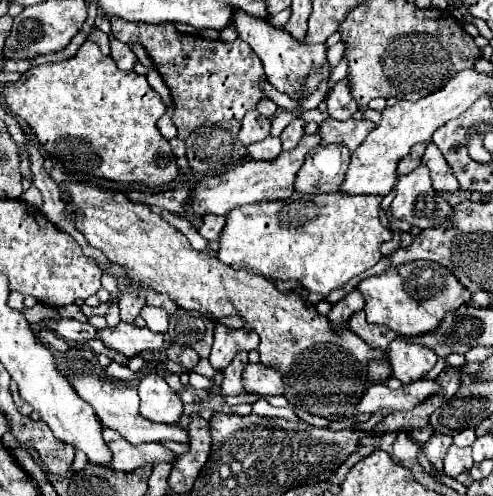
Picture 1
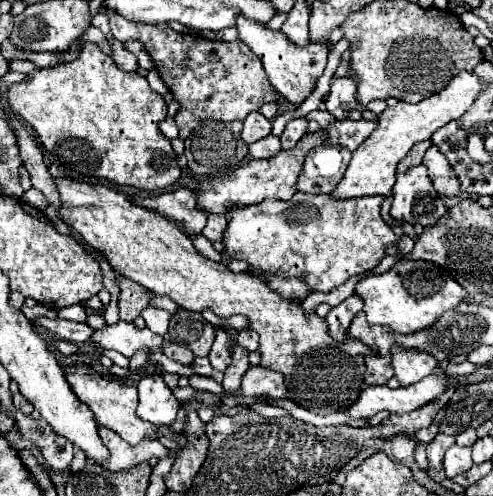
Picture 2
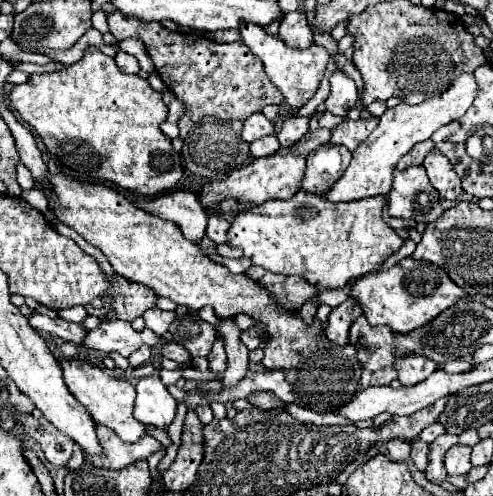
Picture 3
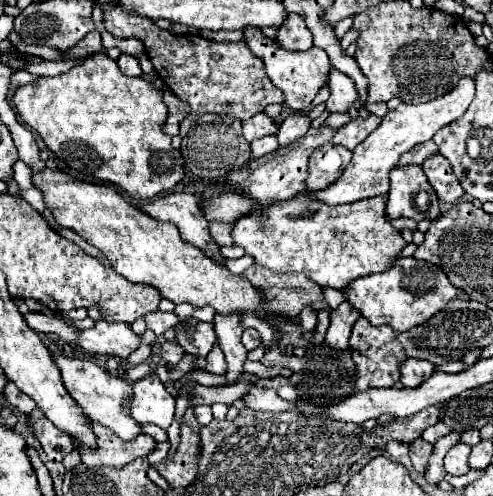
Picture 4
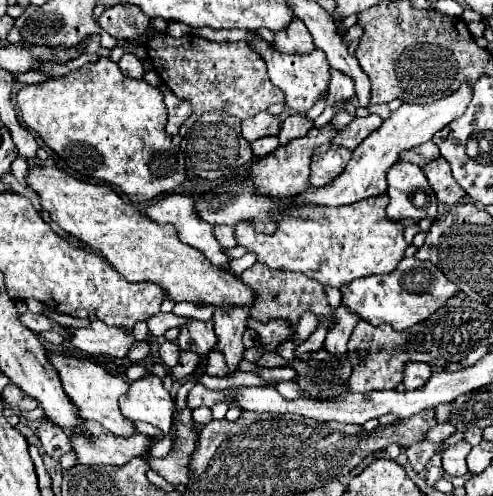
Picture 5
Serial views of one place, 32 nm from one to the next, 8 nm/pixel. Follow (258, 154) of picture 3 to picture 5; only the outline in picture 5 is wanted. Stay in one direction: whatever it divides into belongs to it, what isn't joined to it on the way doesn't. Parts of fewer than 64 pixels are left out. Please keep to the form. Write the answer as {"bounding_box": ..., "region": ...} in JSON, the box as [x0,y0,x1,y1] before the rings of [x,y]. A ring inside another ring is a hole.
{"bounding_box":[252,136,280,158],"region":[[[264,136],[262,140],[254,140],[252,150],[254,150],[254,156],[264,158],[264,156],[268,156],[270,152],[274,152],[278,146],[280,146],[280,144],[278,144],[278,138],[276,138],[276,136]]]}

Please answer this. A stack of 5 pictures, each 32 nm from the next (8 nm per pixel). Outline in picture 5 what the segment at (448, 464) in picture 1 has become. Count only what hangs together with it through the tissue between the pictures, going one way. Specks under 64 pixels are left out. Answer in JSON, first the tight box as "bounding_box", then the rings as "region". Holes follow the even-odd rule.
{"bounding_box":[442,442,470,476],"region":[[[458,442],[454,446],[450,446],[444,454],[442,454],[442,466],[446,470],[446,474],[450,476],[464,476],[468,472],[466,468],[466,454],[470,452],[470,444],[468,442]]]}

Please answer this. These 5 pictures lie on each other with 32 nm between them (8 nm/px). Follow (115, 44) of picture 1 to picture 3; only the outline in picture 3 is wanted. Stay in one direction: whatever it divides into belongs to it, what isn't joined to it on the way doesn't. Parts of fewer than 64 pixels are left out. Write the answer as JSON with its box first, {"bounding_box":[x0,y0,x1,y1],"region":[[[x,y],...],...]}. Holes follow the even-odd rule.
{"bounding_box":[116,50,140,74],"region":[[[118,50],[116,64],[118,64],[118,68],[120,68],[122,72],[126,72],[126,74],[138,74],[138,72],[140,72],[138,60],[136,60],[134,56],[130,56],[130,54],[126,54],[126,52],[122,52],[122,50]]]}

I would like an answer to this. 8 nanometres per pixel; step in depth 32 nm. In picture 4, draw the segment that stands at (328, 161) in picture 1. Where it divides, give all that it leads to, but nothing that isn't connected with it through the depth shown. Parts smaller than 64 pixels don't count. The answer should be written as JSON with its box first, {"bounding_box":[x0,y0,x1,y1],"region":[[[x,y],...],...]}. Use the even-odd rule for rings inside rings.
{"bounding_box":[306,144,352,190],"region":[[[324,144],[316,148],[310,156],[310,166],[308,166],[308,180],[306,180],[308,190],[322,190],[330,186],[334,180],[338,180],[344,168],[348,166],[350,158],[352,152],[346,150],[344,146]]]}

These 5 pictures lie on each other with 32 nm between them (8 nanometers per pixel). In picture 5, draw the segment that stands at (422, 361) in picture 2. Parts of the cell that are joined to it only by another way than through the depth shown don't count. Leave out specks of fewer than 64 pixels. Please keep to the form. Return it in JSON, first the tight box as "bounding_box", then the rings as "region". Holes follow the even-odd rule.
{"bounding_box":[404,362,432,390],"region":[[[412,362],[408,368],[404,368],[404,386],[406,390],[418,390],[422,388],[428,378],[432,376],[432,368],[424,362]]]}

